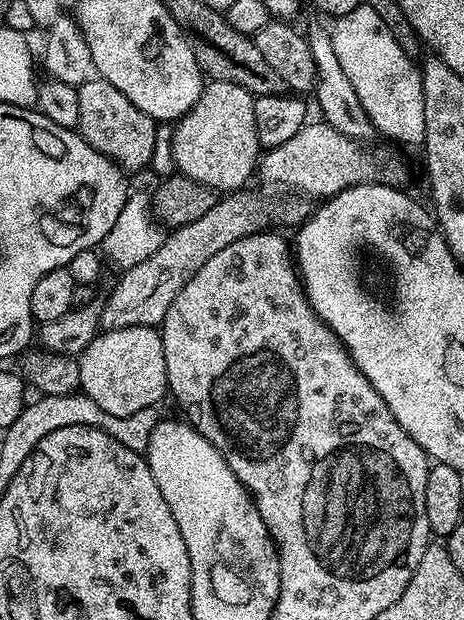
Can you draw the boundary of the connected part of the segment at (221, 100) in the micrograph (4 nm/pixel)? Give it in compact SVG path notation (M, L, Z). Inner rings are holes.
M209 80L204 90L198 95L194 107L186 111L186 115L175 122L172 133L172 161L177 165L179 176L189 177L206 187L217 191L240 191L258 169L262 156L262 146L258 139L258 127L254 127L254 103L256 98L246 87L238 87L238 83Z

